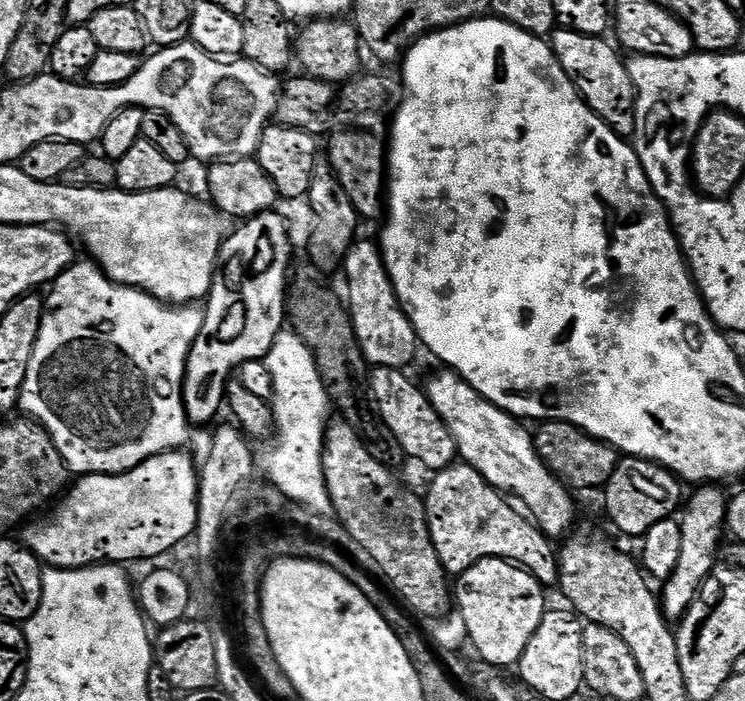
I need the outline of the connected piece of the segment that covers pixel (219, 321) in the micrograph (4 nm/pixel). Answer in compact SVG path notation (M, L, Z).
M279 211L249 216L232 237L223 241L220 254L214 261L212 288L206 297L204 321L198 338L188 351L184 366L184 409L193 425L208 424L226 404L228 381L246 362L263 360L274 346L275 338L286 324L286 289L290 283L292 240Z

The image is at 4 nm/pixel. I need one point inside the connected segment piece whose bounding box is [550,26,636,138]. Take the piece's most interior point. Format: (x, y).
(598, 72)

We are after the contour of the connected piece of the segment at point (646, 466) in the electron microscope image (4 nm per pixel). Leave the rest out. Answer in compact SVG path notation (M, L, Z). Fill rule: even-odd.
M624 456L618 462L610 482L602 489L604 508L618 531L643 538L650 526L658 526L658 522L669 519L675 513L672 511L676 507L676 511L681 507L680 488L682 484L678 477L661 464L637 456Z

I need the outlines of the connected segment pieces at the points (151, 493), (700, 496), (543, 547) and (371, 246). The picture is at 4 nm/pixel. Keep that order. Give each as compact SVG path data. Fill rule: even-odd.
M188 450L159 452L129 472L84 474L77 480L80 481L69 487L61 499L62 504L57 503L48 518L31 521L22 530L23 545L49 567L87 568L97 563L127 564L152 560L168 553L195 533L200 497L198 464L192 461Z
M700 486L695 489L696 492L692 497L687 497L686 503L683 505L682 513L679 517L680 529L682 530L682 551L678 553L678 562L674 566L674 570L668 575L668 579L663 581L664 596L662 594L662 609L664 616L669 621L679 621L688 613L688 607L696 601L696 596L700 592L700 587L704 585L704 580L710 575L712 569L717 567L716 551L720 548L720 535L725 535L725 524L728 518L728 501L729 497L724 496L724 492L720 486Z
M457 462L452 464L449 468L443 468L440 472L435 473L431 479L432 485L430 485L428 488L428 496L426 492L426 495L423 497L424 509L428 515L430 538L434 542L434 550L437 551L438 558L441 559L441 564L448 574L459 578L461 574L463 574L466 570L470 570L470 566L474 566L479 560L510 560L513 564L519 564L520 567L525 568L525 570L528 571L539 584L551 586L551 584L555 585L557 583L559 578L559 562L557 560L557 549L555 547L552 549L553 541L549 539L549 537L545 536L544 533L536 527L535 523L533 523L533 521L529 519L529 517L525 515L525 513L521 511L519 507L516 507L517 509L511 508L511 506L507 504L509 501L505 499L501 493L497 492L491 484L488 484L486 482L486 478L482 478L482 474L478 474L478 470L474 470L468 464L463 462Z
M364 238L359 239L347 252L342 272L346 274L346 304L352 315L352 325L365 361L378 368L407 369L407 364L415 358L416 348L418 349L416 331L396 297L379 247L373 241L370 243Z

